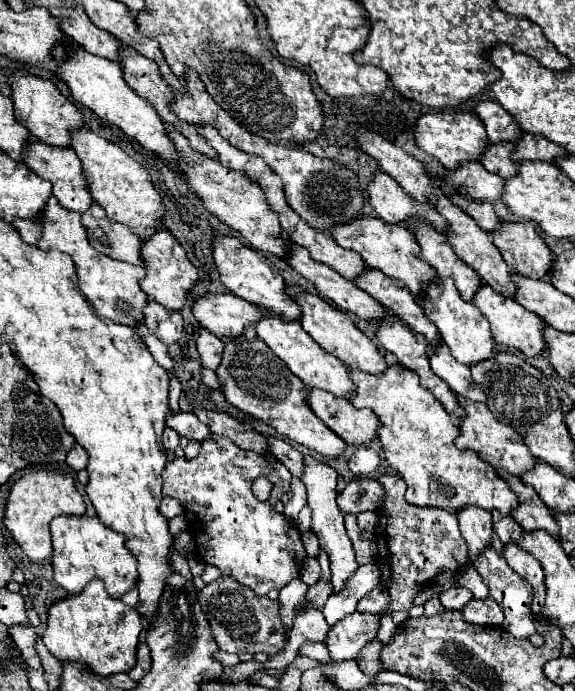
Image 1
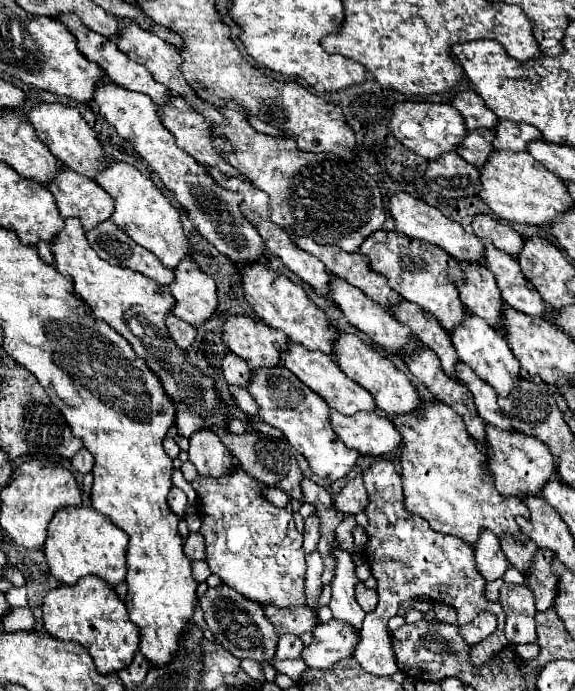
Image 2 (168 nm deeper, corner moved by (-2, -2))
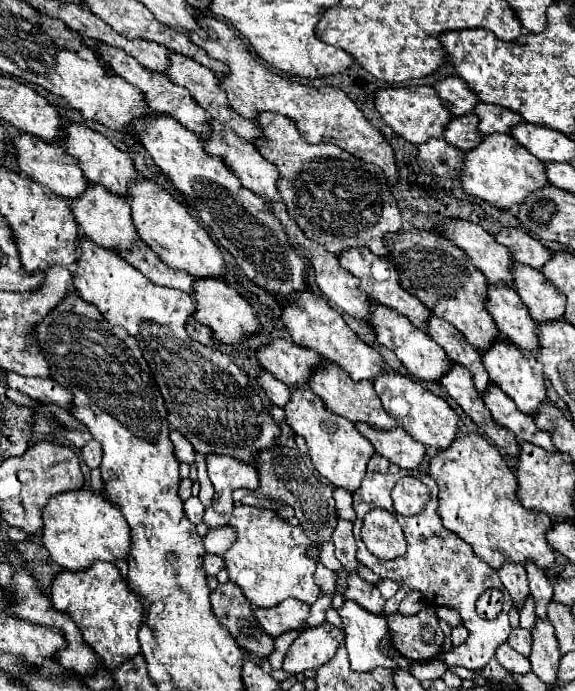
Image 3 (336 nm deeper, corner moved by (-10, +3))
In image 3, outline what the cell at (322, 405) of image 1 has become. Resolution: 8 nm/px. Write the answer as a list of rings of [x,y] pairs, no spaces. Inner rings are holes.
[[[355,424],[357,432],[363,434],[375,448],[375,452],[389,462],[397,464],[399,468],[405,470],[415,470],[423,456],[425,456],[425,446],[419,444],[417,440],[411,440],[403,428],[395,428],[393,432],[371,432],[365,424]]]

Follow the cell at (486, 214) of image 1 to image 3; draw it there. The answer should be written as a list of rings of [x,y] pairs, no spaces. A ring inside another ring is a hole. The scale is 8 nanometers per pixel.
[[[503,228],[495,238],[499,244],[503,244],[511,250],[515,262],[519,262],[519,264],[541,270],[545,266],[545,262],[551,258],[551,252],[539,240],[531,238],[523,230]]]

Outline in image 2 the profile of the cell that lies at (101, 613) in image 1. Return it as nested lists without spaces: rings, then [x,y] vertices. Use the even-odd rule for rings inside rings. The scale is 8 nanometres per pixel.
[[[87,575],[77,585],[61,585],[51,589],[43,601],[43,623],[47,633],[57,641],[77,641],[95,661],[99,673],[119,673],[129,667],[139,649],[139,629],[129,621],[125,603],[117,597],[113,587],[95,575]]]

